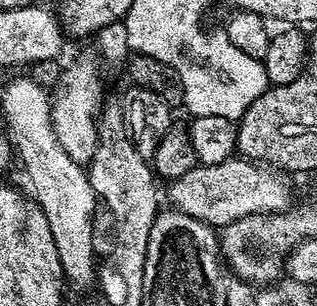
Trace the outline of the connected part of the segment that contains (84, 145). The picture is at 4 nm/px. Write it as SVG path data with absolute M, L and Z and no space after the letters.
M89 60L75 62L67 67L61 76L55 94L51 96L51 123L58 143L68 153L75 163L85 166L90 163L96 150L98 138L98 116L106 99L103 78L100 72L93 68Z

